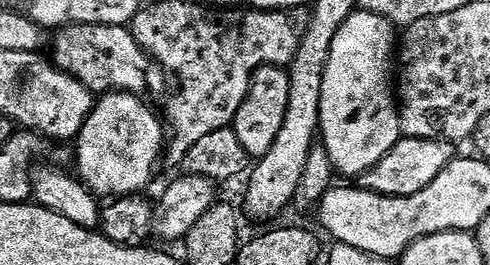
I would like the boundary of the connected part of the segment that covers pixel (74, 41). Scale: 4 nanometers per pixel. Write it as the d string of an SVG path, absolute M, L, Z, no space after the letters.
M80 23L70 24L56 35L54 67L80 82L92 94L102 95L110 90L126 90L133 94L144 92L151 61L135 41L130 28Z

